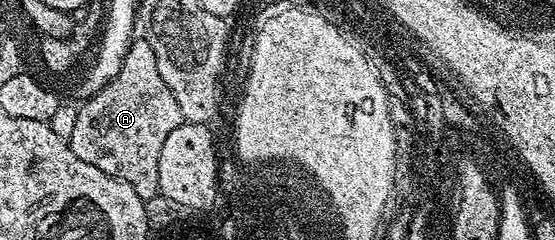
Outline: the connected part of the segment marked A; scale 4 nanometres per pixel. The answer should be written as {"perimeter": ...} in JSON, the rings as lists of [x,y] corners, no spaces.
{"perimeter":[[[135,35],[131,38],[130,49],[124,55],[121,69],[99,93],[86,98],[79,105],[77,127],[73,127],[70,139],[71,150],[77,159],[85,159],[97,171],[109,175],[118,181],[124,181],[139,198],[145,202],[160,196],[161,187],[161,151],[165,147],[165,139],[177,127],[184,124],[181,106],[177,103],[177,95],[169,89],[169,83],[161,77],[157,67],[157,55],[153,55],[153,47],[147,42],[146,36]]]}

